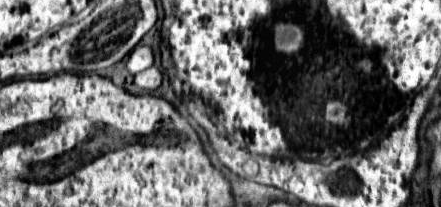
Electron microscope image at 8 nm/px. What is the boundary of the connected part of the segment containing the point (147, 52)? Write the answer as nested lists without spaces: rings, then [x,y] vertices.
[[[137,46],[127,60],[127,68],[131,70],[131,74],[139,74],[141,70],[153,66],[153,62],[155,62],[153,48],[151,46]]]

